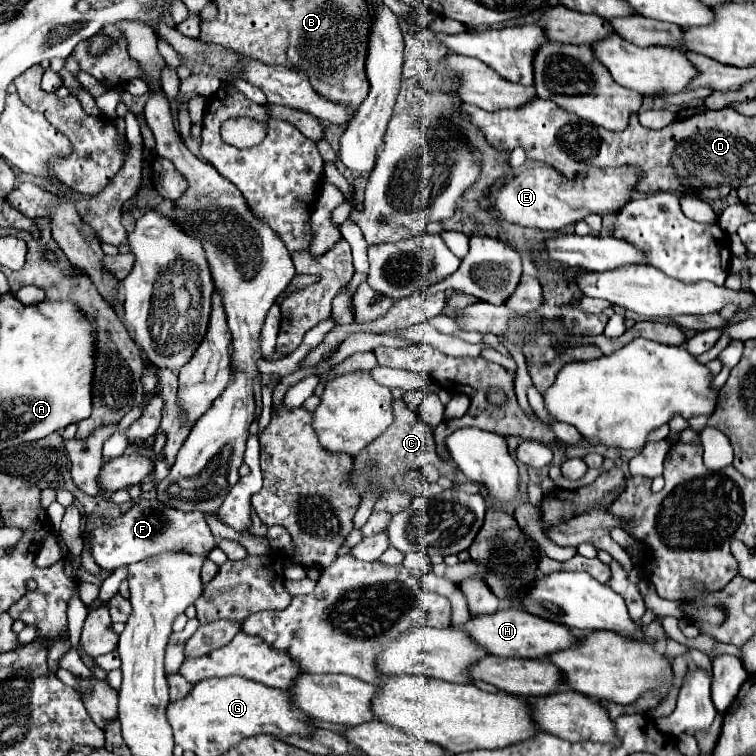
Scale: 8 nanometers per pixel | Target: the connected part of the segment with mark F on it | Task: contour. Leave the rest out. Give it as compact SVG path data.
M142 499L142 503L134 505L128 513L90 531L90 539L86 545L88 545L92 559L102 569L112 571L120 565L144 561L146 557L152 557L152 555L158 555L164 551L186 549L192 553L210 553L210 549L216 547L216 541L214 541L210 527L204 521L204 515L200 511L180 513L176 509L164 507L156 499L152 499L152 501Z

